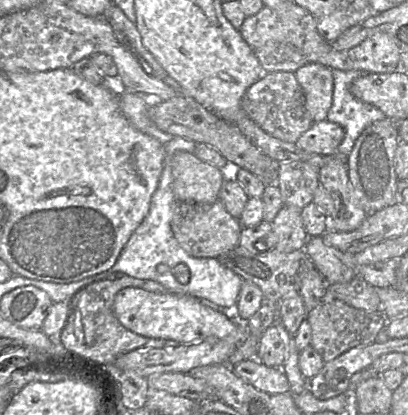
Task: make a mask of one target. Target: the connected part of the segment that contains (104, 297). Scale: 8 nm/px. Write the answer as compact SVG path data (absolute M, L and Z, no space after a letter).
M114 272L105 279L93 282L79 290L69 301L70 313L66 324L60 332L60 343L66 351L80 356L85 362L97 362L112 365L114 360L127 352L144 348L164 348L180 345L175 340L146 338L125 328L113 312L113 301L116 293L124 287L136 287L154 293L166 293L160 283L128 276L122 272Z

